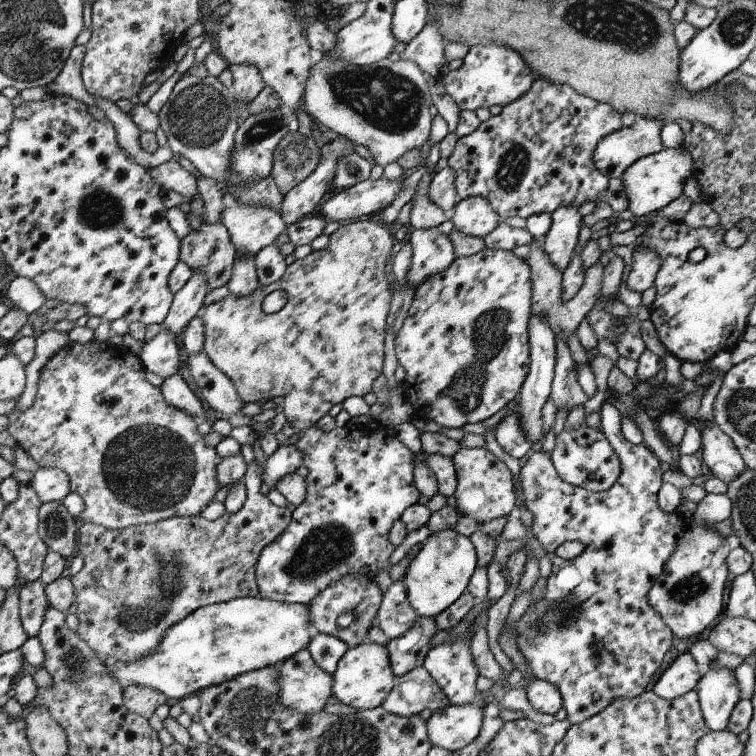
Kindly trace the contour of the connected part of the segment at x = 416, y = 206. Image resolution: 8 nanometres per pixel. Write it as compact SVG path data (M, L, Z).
M417 193L412 198L410 210L410 227L414 230L440 227L453 216L453 210L444 212L424 193Z

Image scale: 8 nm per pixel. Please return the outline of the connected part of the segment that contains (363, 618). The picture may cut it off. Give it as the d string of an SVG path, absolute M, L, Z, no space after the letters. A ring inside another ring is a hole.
M367 572L346 574L341 581L334 582L334 585L328 586L313 601L308 602L312 625L319 633L336 636L349 648L353 648L367 640L368 630L375 624L382 598L383 593L378 584L372 578L368 578Z

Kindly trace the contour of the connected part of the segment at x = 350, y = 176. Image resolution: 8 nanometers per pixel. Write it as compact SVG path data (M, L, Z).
M355 152L342 156L336 164L333 191L348 190L352 186L369 179L373 166Z

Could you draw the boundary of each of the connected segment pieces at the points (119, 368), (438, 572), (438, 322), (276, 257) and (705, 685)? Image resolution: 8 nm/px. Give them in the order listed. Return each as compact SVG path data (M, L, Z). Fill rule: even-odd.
M90 340L87 344L68 343L58 353L46 362L40 370L38 381L38 394L34 404L26 411L14 409L8 414L8 432L38 463L39 467L60 468L70 476L70 491L78 494L84 500L84 510L77 516L79 523L93 523L104 526L109 530L123 530L128 526L146 524L146 522L159 522L171 517L200 516L200 510L214 498L214 494L220 490L218 478L216 478L216 450L212 446L204 444L204 438L196 432L196 416L186 414L184 410L166 404L166 399L160 394L160 388L154 388L146 380L147 371L144 370L142 362L128 350L124 345L111 344L110 342L99 342Z
M442 530L426 538L422 550L410 562L403 577L408 600L417 616L436 618L452 606L467 591L477 564L476 550L470 538L458 534L456 530Z
M503 249L480 250L474 256L467 258L456 258L446 270L442 273L434 274L426 278L418 288L412 301L412 306L407 312L404 324L396 336L396 357L398 364L404 368L406 377L400 384L402 387L402 396L406 402L409 402L415 408L414 418L422 418L427 422L434 421L443 428L461 428L466 424L476 424L492 417L496 412L502 410L509 402L512 402L519 394L524 380L530 371L530 344L528 335L528 326L532 318L532 282L530 266L523 259L517 258L512 251Z
M270 244L262 248L255 255L254 265L256 266L256 275L259 285L268 286L282 278L286 273L289 259L284 257L280 248L275 244Z
M710 666L698 682L702 716L709 731L728 731L730 716L740 699L734 671Z

